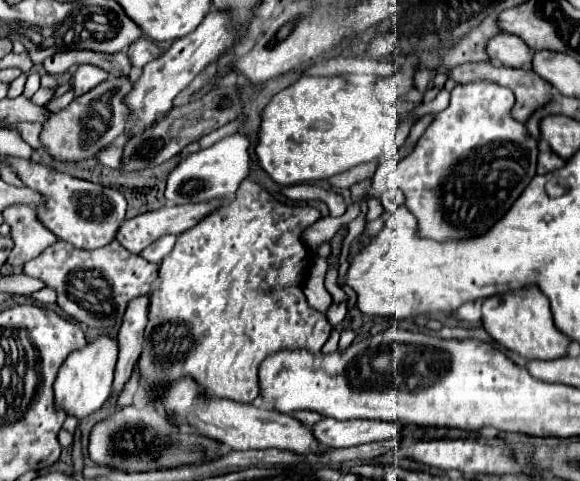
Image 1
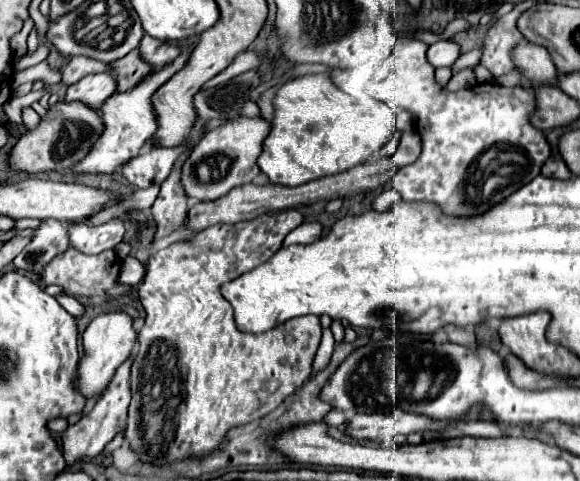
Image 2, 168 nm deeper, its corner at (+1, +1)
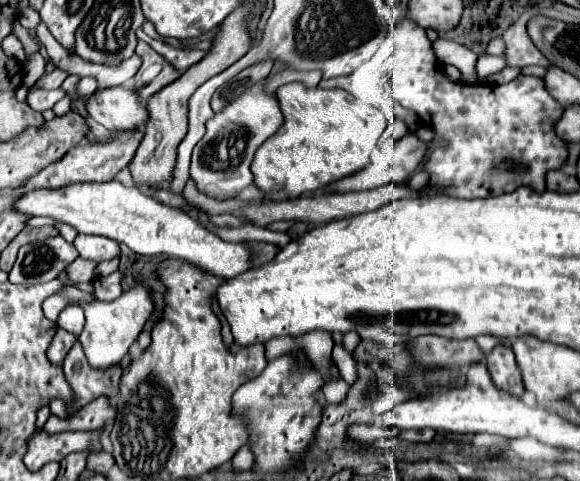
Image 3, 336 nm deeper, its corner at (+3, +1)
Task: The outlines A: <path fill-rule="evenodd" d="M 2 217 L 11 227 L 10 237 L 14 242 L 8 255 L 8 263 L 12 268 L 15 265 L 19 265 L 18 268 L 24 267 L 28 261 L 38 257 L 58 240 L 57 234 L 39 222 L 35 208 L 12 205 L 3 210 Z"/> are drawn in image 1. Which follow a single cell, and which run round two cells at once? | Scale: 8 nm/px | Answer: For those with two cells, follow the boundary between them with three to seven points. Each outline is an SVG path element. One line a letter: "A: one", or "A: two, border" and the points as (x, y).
A: one

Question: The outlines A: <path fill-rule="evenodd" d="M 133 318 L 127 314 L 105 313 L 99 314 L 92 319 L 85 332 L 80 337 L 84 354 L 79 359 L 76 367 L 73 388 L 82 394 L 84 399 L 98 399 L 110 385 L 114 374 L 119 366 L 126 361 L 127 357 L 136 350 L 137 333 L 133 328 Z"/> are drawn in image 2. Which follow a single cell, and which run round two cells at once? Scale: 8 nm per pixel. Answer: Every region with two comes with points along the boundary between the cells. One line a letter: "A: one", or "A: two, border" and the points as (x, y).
A: one

